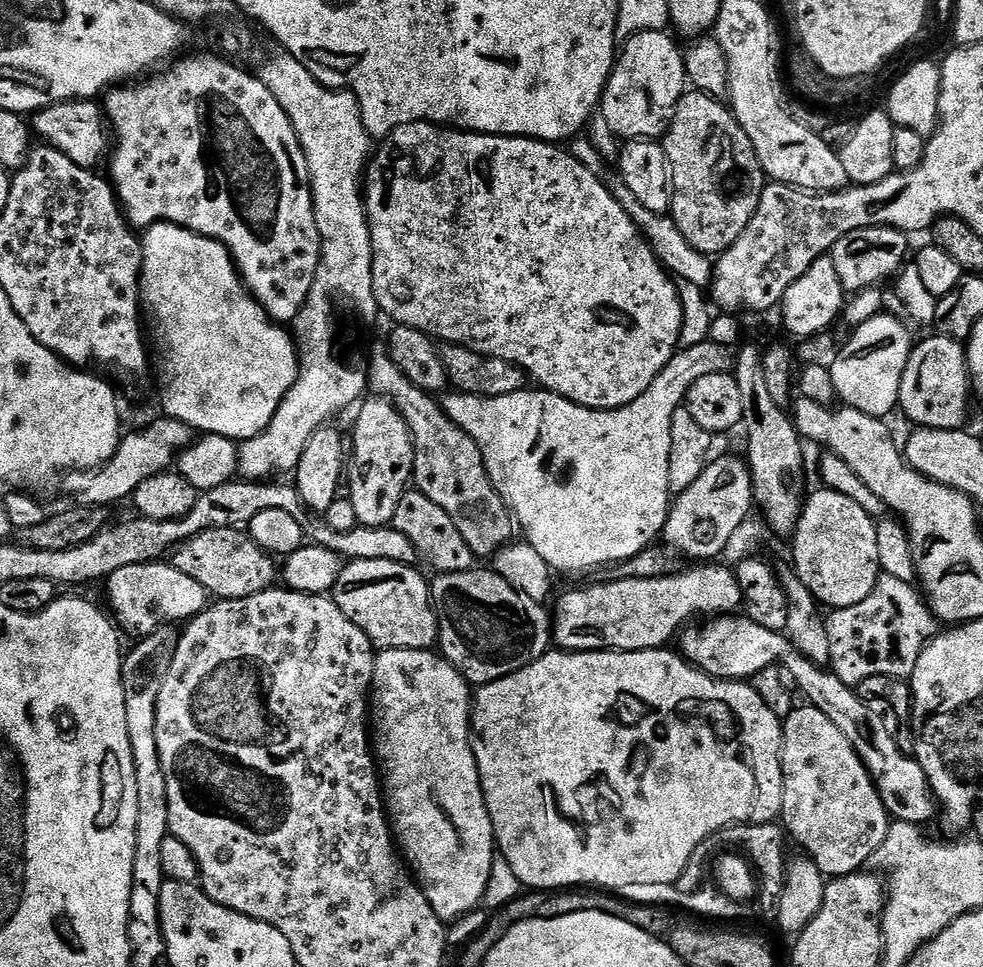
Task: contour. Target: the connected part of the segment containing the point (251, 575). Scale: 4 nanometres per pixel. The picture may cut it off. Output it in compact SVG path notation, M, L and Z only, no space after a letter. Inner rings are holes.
M238 528L206 530L190 538L171 553L170 563L182 570L182 574L194 578L216 600L250 598L273 587L278 580L278 564L272 553L262 550L247 531Z

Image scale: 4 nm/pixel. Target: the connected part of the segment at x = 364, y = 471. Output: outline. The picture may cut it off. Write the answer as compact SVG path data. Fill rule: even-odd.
M383 398L365 399L359 405L360 413L354 423L352 436L350 432L350 463L346 468L346 498L354 502L354 510L358 513L358 522L366 528L382 528L391 525L394 510L398 510L398 502L402 502L405 492L409 491L414 477L414 458L416 445L412 442L412 431L404 420L404 415L391 400Z

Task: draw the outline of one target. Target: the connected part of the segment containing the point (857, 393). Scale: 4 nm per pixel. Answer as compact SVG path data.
M879 314L854 328L848 345L843 346L832 364L832 385L837 397L847 407L867 410L872 416L888 418L900 402L902 374L914 347L909 325L896 316Z

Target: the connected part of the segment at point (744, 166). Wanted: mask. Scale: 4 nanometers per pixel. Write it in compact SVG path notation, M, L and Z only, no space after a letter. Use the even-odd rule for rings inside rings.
M688 90L678 102L662 143L668 159L668 170L672 174L670 217L694 250L711 258L719 257L720 253L734 246L742 230L750 226L750 218L754 218L754 210L758 210L758 202L762 198L766 177L758 162L754 142L750 142L746 130L742 130L727 103L715 96L708 96L705 92Z

